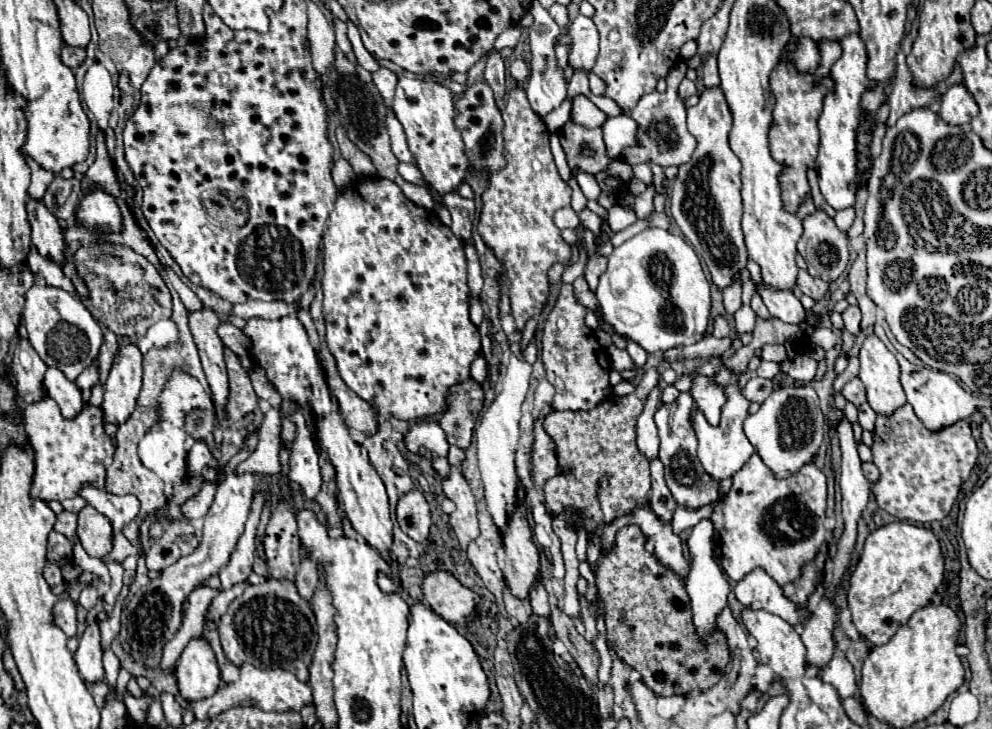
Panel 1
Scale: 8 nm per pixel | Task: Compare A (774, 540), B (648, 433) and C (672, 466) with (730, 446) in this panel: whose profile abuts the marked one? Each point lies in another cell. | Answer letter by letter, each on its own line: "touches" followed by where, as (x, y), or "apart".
A: touches (744, 463)
B: apart
C: touches (697, 451)

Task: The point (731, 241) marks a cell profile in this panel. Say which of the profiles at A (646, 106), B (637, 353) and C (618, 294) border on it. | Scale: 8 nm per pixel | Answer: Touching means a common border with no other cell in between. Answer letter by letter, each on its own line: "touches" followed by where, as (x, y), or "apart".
A: touches (692, 135)
B: apart
C: touches (692, 247)

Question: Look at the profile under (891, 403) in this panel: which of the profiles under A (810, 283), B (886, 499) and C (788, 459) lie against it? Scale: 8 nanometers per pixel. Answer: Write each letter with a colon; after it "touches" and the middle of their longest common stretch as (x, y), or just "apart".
A: apart
B: touches (894, 412)
C: apart

